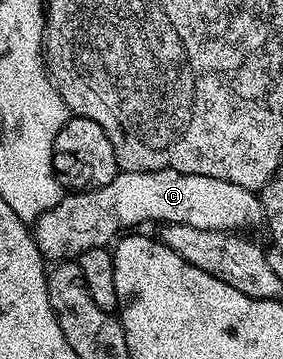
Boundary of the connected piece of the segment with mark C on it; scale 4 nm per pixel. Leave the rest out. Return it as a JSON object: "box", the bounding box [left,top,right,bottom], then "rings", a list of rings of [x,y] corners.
{"box":[33,171,265,261],"rings":[[[120,171],[109,185],[64,194],[59,203],[53,205],[53,209],[34,221],[33,234],[44,260],[71,261],[94,247],[107,247],[120,233],[138,228],[135,226],[146,219],[151,223],[159,223],[158,225],[180,223],[193,225],[197,229],[232,233],[247,233],[250,227],[262,228],[265,223],[262,198],[249,189],[241,189],[241,185],[233,185],[233,181],[221,181],[217,177],[201,177],[180,171]]]}

